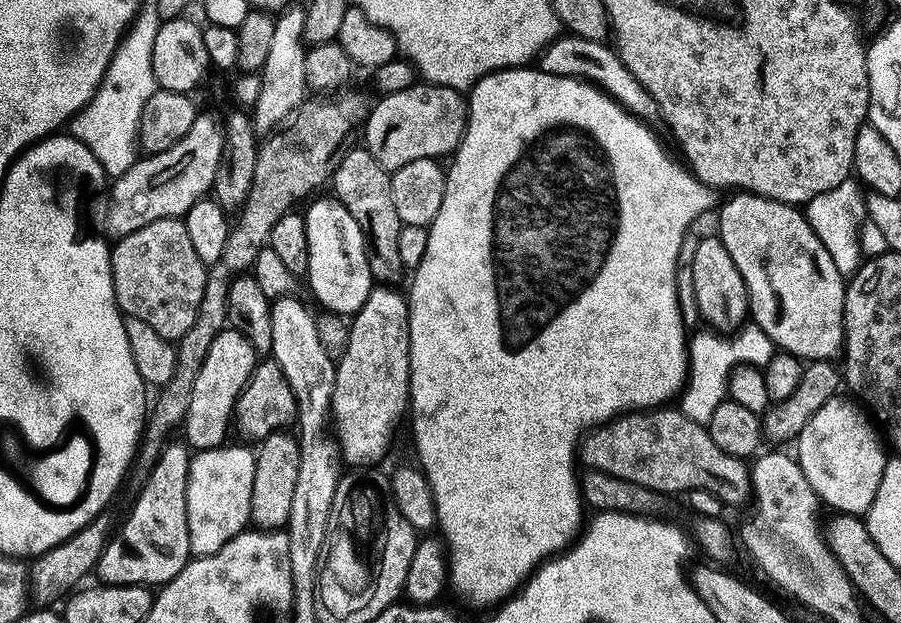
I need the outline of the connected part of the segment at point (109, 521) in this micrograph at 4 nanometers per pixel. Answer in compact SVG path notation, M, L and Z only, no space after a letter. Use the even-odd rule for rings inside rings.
M112 514L100 516L90 526L86 526L74 538L70 538L62 546L50 550L39 557L30 568L30 600L36 606L56 606L56 604L73 595L85 583L88 575L95 573L100 567L100 559L114 536L117 527ZM112 527L113 532L112 532ZM80 584L80 585L79 585Z

